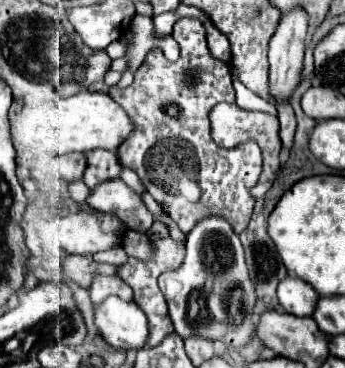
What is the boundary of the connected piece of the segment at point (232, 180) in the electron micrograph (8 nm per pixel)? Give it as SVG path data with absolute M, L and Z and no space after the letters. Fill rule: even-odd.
M178 19L174 23L172 37L178 41L182 51L178 61L172 63L164 57L162 49L152 49L146 55L140 69L136 71L132 85L128 85L126 89L110 89L110 95L124 107L124 111L130 115L134 123L132 133L122 143L122 147L118 147L118 159L122 165L138 173L146 191L162 205L162 209L178 223L178 227L184 233L188 233L200 219L210 215L224 217L236 233L242 233L250 221L252 207L254 207L254 199L250 197L250 187L254 187L262 172L261 149L254 141L247 141L231 149L222 149L212 141L210 127L208 127L210 109L220 101L226 103L236 101L228 65L210 57L206 45L206 31L198 19ZM188 71L200 73L198 83L194 83L192 87L184 85L184 75Z

